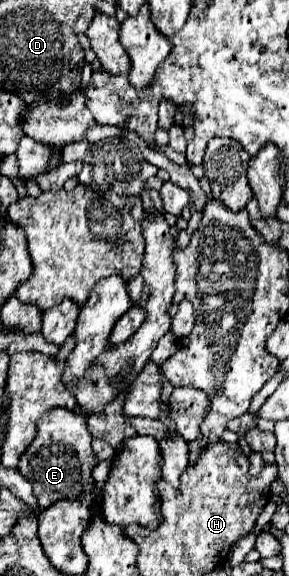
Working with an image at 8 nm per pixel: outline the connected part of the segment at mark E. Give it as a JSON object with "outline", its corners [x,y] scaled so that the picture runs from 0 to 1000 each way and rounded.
{"outline":[[[187,708],[152,719],[131,736],[131,753],[104,778],[76,788],[62,816],[111,837],[118,861],[138,885],[201,868],[270,865],[311,837],[318,813],[332,809],[332,785],[318,781],[318,757],[298,736],[298,722],[263,712]]]}

